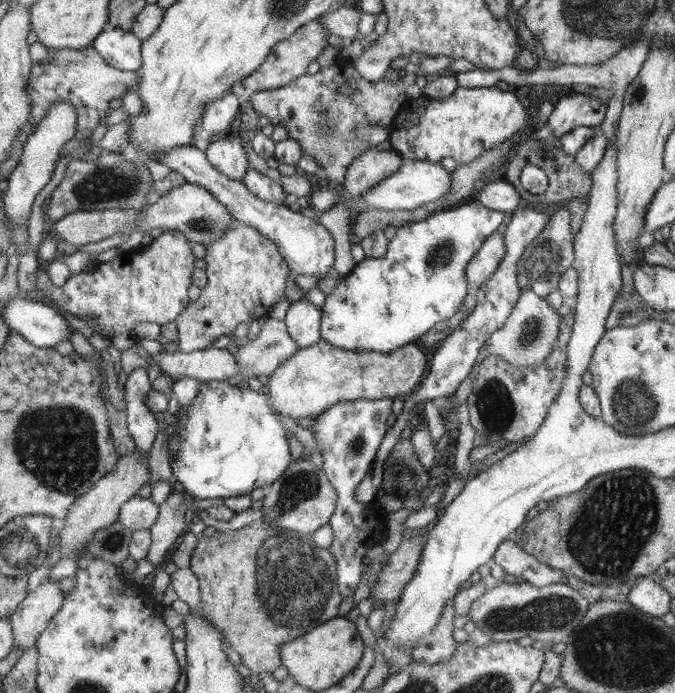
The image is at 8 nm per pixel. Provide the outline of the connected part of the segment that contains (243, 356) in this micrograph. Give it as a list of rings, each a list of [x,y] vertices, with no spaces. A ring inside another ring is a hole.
[[[268,317],[265,318],[256,340],[244,341],[233,358],[240,366],[240,376],[248,380],[270,376],[278,365],[291,358],[298,350],[289,336],[285,322]]]

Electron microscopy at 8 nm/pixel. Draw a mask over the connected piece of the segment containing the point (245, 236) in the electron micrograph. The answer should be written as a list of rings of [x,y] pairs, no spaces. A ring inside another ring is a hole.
[[[234,220],[227,229],[227,234],[222,239],[211,243],[207,249],[204,260],[206,261],[207,286],[202,289],[200,297],[196,301],[190,301],[186,310],[182,310],[180,316],[174,321],[177,328],[179,340],[178,352],[195,352],[212,347],[211,343],[221,336],[232,335],[240,322],[248,325],[258,318],[268,315],[272,305],[276,304],[285,291],[285,281],[289,267],[285,260],[280,257],[277,247],[267,240],[254,227],[241,221]]]

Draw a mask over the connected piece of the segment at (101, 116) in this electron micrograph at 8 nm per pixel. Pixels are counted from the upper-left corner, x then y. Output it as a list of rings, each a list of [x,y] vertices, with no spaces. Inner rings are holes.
[[[93,46],[84,47],[80,50],[74,49],[48,49],[48,59],[41,62],[32,62],[26,92],[30,96],[30,122],[20,129],[18,137],[12,143],[11,152],[19,153],[26,144],[28,136],[39,126],[40,120],[48,114],[50,106],[58,102],[70,102],[76,110],[76,138],[83,144],[91,144],[90,136],[98,128],[100,122],[107,120],[106,110],[108,104],[114,98],[122,98],[128,88],[136,85],[140,81],[139,72],[128,72],[110,66],[100,56],[100,53]]]

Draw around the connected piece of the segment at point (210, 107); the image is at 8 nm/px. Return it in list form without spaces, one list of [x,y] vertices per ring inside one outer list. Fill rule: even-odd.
[[[228,93],[206,104],[206,112],[201,119],[203,130],[213,139],[230,134],[230,124],[234,118],[238,118],[241,101],[242,99],[233,93]]]

